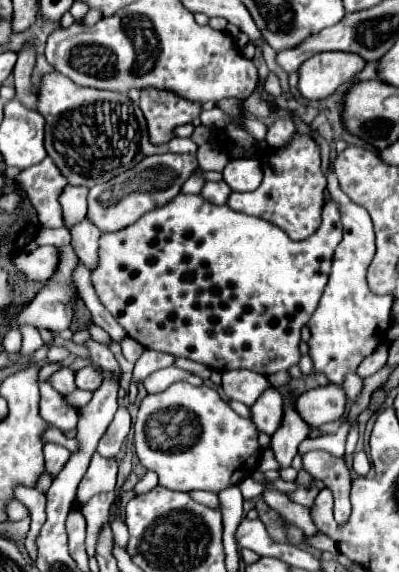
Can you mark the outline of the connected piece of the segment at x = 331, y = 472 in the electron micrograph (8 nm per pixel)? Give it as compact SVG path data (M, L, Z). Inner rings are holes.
M316 451L302 455L304 469L316 479L322 479L326 487L334 493L334 517L338 523L346 523L350 517L350 469L342 457L334 457L328 451Z

